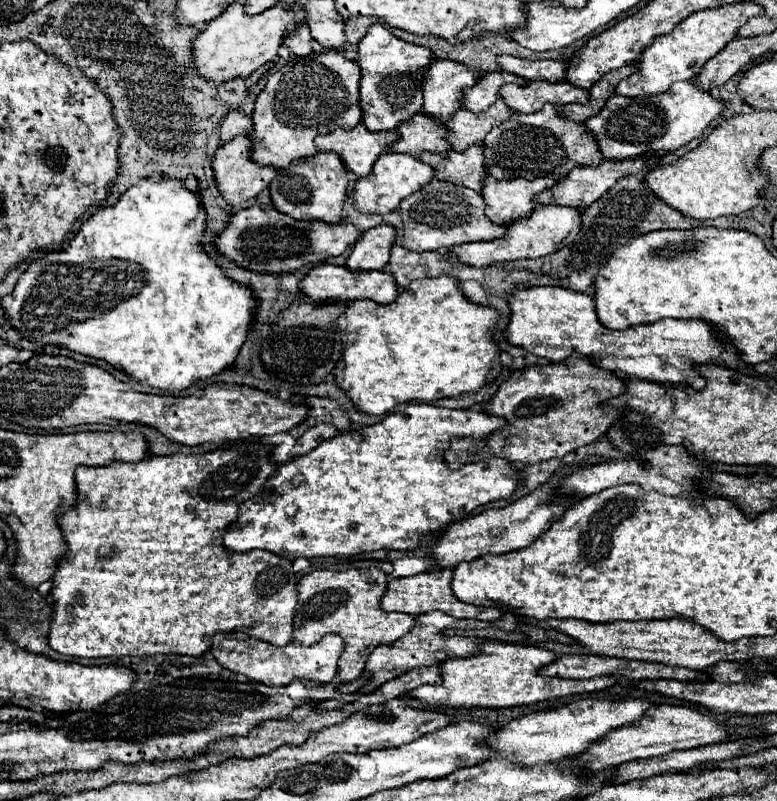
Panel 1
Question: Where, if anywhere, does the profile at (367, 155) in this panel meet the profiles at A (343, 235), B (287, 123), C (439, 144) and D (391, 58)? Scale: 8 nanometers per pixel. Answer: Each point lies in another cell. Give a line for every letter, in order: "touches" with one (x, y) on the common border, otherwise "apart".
A: apart
B: touches (331, 132)
C: touches (396, 139)
D: touches (376, 131)

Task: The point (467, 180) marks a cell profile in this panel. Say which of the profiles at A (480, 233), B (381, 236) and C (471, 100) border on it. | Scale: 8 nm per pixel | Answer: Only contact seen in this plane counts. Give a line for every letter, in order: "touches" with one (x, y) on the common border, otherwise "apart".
A: touches (456, 184)
B: apart
C: apart

